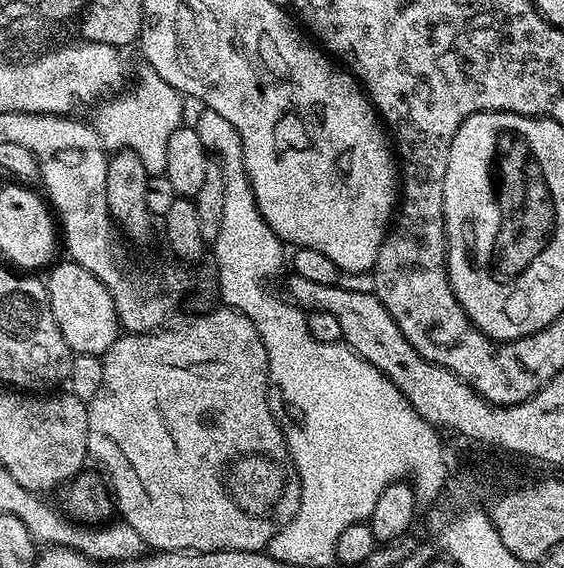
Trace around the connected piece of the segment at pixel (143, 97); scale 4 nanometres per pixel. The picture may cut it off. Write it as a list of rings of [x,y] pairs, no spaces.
[[[149,68],[143,71],[134,90],[127,89],[117,96],[111,96],[97,107],[99,110],[96,129],[107,151],[131,150],[136,152],[136,156],[140,156],[140,160],[144,160],[147,174],[165,174],[168,136],[172,136],[172,132],[176,132],[176,128],[183,125],[184,98],[156,71]]]

